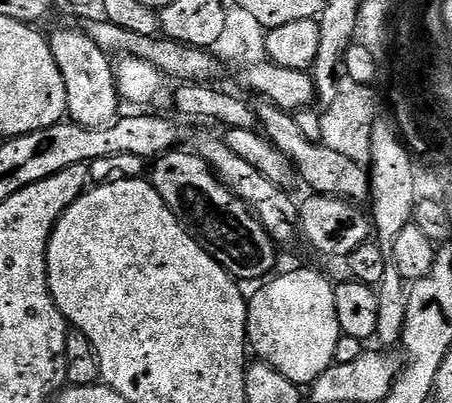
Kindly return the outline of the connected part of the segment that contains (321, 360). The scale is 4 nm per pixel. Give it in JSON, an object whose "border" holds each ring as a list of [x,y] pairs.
{"border":[[[292,269],[281,277],[275,277],[265,280],[259,286],[261,289],[253,297],[251,294],[248,301],[248,344],[251,352],[259,360],[274,367],[274,371],[286,375],[286,379],[290,379],[295,385],[308,387],[336,360],[338,339],[342,334],[338,311],[334,311],[334,285],[316,269]]]}

